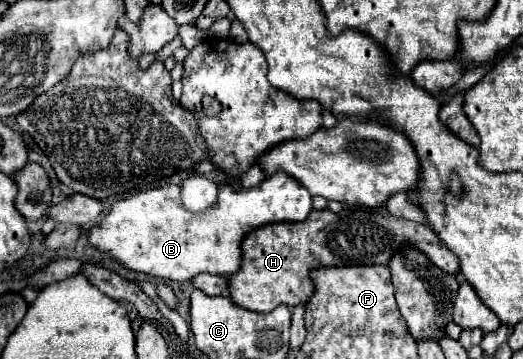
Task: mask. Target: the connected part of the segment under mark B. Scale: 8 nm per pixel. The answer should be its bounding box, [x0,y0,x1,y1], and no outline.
[88,173,312,281]

